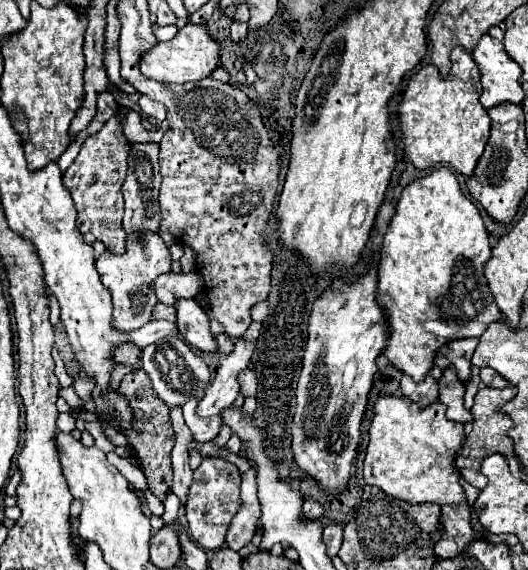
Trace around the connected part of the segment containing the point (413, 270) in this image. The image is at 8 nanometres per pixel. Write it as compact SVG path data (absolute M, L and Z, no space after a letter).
M437 168L433 174L411 182L403 190L397 204L397 214L389 222L389 230L381 246L379 290L377 290L377 302L387 312L387 322L391 328L391 336L383 354L397 370L411 376L415 382L421 382L435 366L433 362L435 354L441 346L447 344L449 338L441 338L433 332L427 332L425 322L441 322L443 326L447 326L447 330L451 330L451 340L459 340L459 338L479 338L491 322L503 320L503 314L495 304L495 298L489 290L483 272L489 258L491 258L489 234L479 216L479 210L469 198L463 196L459 182L451 170Z

